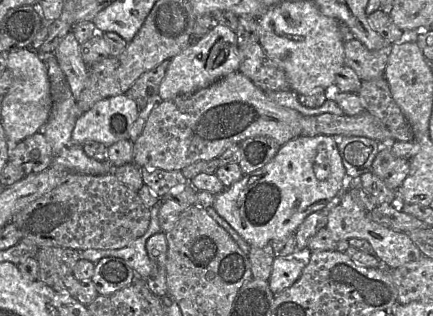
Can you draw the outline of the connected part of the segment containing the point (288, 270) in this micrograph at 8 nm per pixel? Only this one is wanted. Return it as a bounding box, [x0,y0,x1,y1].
[268,250,308,294]

